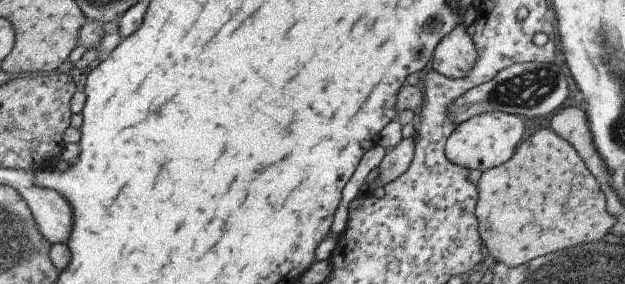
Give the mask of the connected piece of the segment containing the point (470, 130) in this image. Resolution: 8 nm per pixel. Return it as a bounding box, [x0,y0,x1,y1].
[445,112,525,172]

